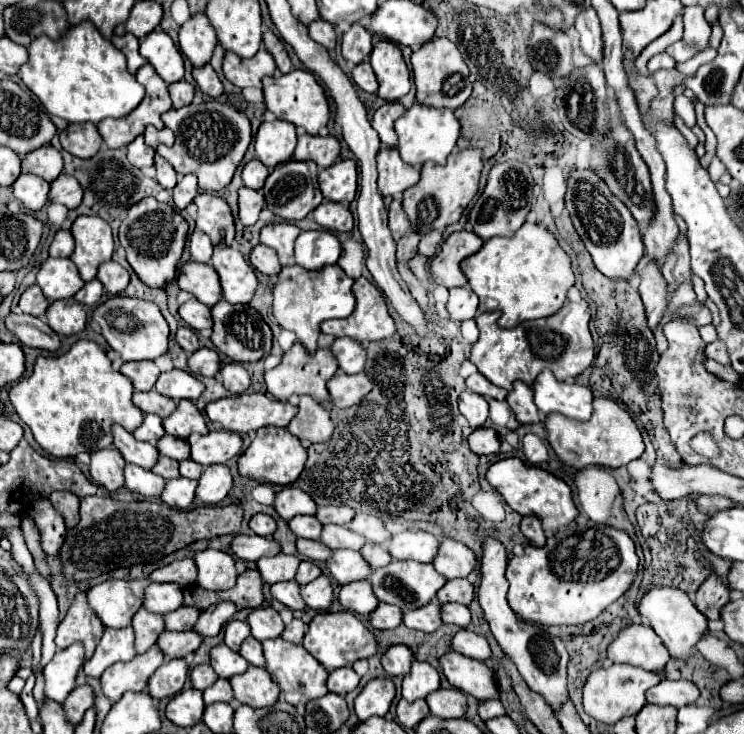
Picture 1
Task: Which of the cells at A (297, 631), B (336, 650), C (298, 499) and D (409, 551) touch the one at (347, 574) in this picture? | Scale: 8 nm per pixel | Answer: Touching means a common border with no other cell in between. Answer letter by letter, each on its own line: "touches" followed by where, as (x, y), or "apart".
A: apart
B: apart
C: apart
D: apart

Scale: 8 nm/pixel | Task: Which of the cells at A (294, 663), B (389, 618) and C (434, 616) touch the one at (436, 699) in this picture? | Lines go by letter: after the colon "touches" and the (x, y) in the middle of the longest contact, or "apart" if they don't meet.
A: apart
B: apart
C: apart

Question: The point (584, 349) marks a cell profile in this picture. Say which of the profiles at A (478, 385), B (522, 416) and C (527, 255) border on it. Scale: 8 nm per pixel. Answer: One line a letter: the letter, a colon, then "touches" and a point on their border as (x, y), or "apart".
A: touches (493, 382)
B: touches (521, 381)
C: touches (521, 322)

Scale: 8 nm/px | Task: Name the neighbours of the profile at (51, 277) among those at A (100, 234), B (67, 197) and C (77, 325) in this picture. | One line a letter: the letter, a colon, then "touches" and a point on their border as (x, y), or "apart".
A: touches (77, 269)
B: apart
C: touches (61, 298)

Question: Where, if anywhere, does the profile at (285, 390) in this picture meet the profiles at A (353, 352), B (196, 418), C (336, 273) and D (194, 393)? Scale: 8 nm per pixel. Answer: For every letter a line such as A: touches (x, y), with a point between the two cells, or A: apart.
A: touches (335, 357)
B: apart
C: touches (305, 348)
D: apart

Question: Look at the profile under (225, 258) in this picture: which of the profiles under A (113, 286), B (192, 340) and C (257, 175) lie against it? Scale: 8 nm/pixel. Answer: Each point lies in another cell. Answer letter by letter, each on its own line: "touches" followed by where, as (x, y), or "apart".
A: apart
B: apart
C: apart

